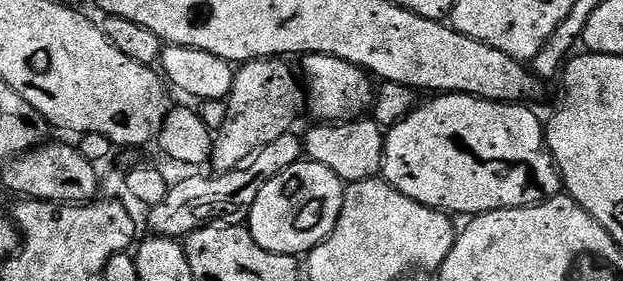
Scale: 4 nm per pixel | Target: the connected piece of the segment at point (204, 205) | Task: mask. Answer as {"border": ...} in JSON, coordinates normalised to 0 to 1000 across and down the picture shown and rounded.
{"border":[[[464,473],[453,488],[433,502],[433,516],[427,516],[419,537],[411,541],[404,562],[387,580],[374,609],[361,609],[358,616],[342,619],[342,637],[332,637],[327,623],[315,623],[321,616],[308,616],[303,637],[289,637],[274,655],[266,687],[266,701],[260,701],[260,715],[254,715],[254,730],[247,730],[236,754],[238,794],[246,808],[249,833],[257,843],[287,854],[299,843],[308,822],[315,822],[319,808],[335,801],[385,801],[393,790],[395,769],[403,751],[408,715],[417,683],[417,662],[427,644],[433,644],[440,630],[446,630],[446,616],[453,616],[453,601],[465,601],[465,587],[483,577],[485,566],[485,495],[480,477]]]}

